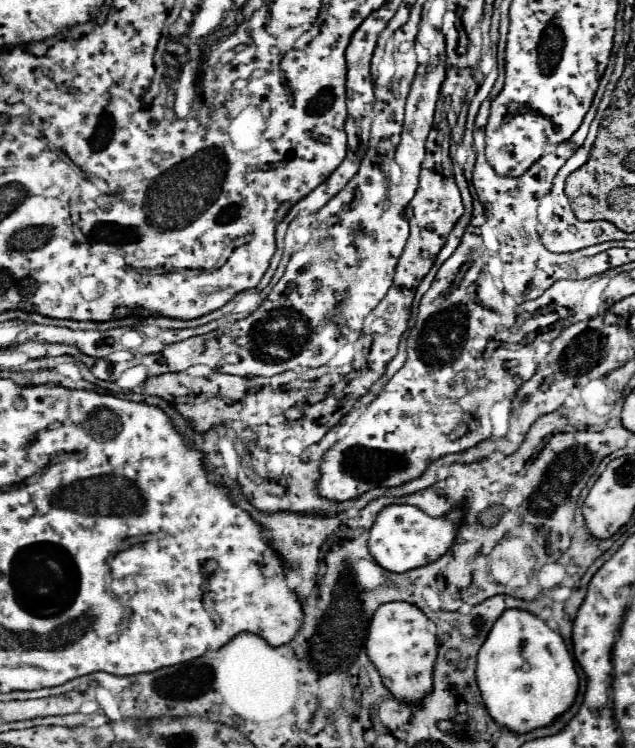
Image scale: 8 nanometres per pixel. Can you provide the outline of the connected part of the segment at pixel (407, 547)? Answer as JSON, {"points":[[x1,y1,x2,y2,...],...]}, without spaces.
{"points":[[393,504,383,508,381,514,377,516,369,536,369,552,383,569,393,573,403,573,435,562,439,556,443,556,455,540,459,522,461,522,459,510,453,510,443,518,431,518,415,506]]}

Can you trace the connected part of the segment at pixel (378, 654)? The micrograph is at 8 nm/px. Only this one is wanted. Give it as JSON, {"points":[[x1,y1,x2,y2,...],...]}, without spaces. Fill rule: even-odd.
{"points":[[391,602,379,606,370,622,365,649,379,670,385,688,401,704,421,706,423,698,433,692,437,638,427,630,427,616,417,606,407,602]]}

